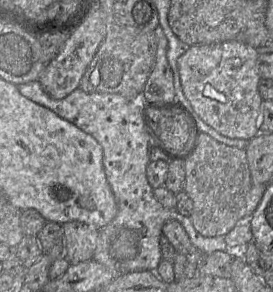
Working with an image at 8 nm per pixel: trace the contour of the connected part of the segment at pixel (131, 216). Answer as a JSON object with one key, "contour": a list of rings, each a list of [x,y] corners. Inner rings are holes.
{"contour":[[[38,81],[17,85],[17,87],[24,97],[73,123],[94,137],[103,148],[103,166],[117,202],[117,214],[108,225],[99,230],[97,247],[92,260],[118,274],[141,270],[155,271],[162,259],[159,245],[163,234],[162,228],[170,220],[176,220],[183,226],[191,243],[203,254],[245,248],[253,241],[250,218],[242,218],[224,237],[206,237],[195,229],[190,216],[183,216],[176,209],[163,207],[154,197],[153,188],[146,174],[150,162],[151,142],[142,126],[141,99],[127,99],[119,94],[89,94],[77,88],[64,99],[56,100],[45,92]]]}

